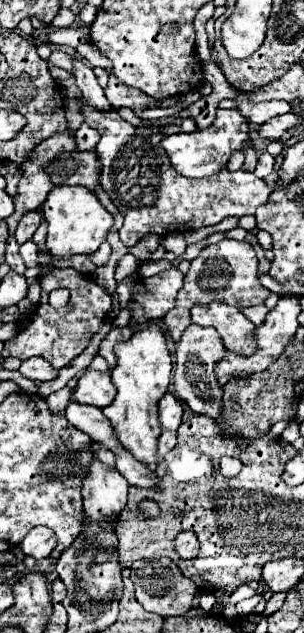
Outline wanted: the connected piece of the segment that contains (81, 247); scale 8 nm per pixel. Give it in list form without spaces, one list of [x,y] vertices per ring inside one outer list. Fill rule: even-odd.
[[[54,185],[42,203],[42,213],[48,223],[48,237],[46,237],[46,249],[56,257],[70,257],[76,253],[90,255],[94,253],[100,243],[106,239],[106,233],[112,225],[112,215],[106,211],[106,207],[98,201],[96,193],[82,185]]]

